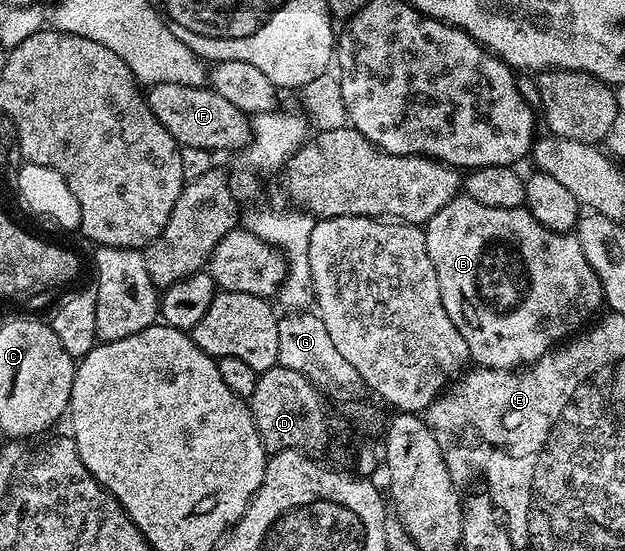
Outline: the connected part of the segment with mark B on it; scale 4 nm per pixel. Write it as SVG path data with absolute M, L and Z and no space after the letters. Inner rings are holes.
M457 195L450 203L446 203L446 207L442 207L442 211L438 211L438 215L434 215L434 219L430 219L428 224L423 226L423 231L426 239L426 251L430 255L430 263L434 263L434 275L438 275L438 291L442 291L442 307L446 307L446 315L450 315L454 327L458 327L462 339L466 339L468 356L477 366L485 369L511 369L513 371L519 370L521 367L527 367L540 358L543 353L547 353L549 349L553 348L556 342L563 340L568 335L566 334L568 330L586 320L596 308L601 308L604 292L600 286L598 275L594 275L590 263L586 261L586 255L582 253L580 240L572 233L550 231L542 223L538 223L538 219L534 219L534 215L528 212L527 208L482 207L482 203L478 203L466 195ZM516 239L520 241L520 247L522 247L526 259L516 257ZM544 263L548 263L550 269L544 269ZM508 297L510 297L510 305L520 305L520 299L526 301L522 305L522 309L516 311L518 315L512 315L512 313L508 315ZM566 309L568 309L568 317L552 317L554 311L558 311L556 315L562 315L562 311L566 311ZM538 319L540 319L540 323L544 319L544 327L542 325L534 327L538 323Z

